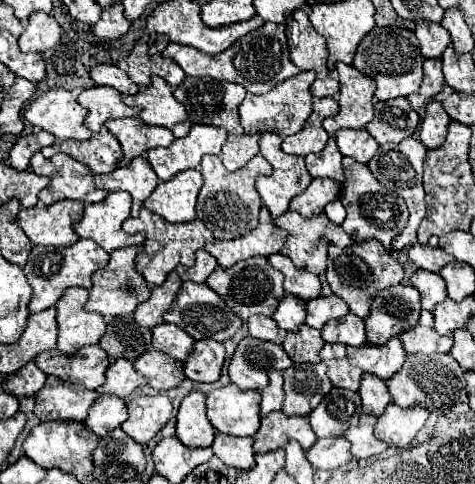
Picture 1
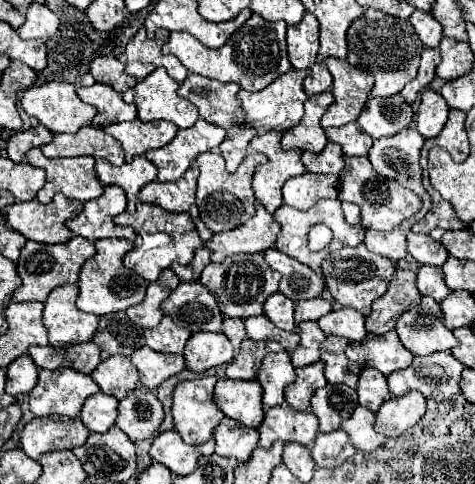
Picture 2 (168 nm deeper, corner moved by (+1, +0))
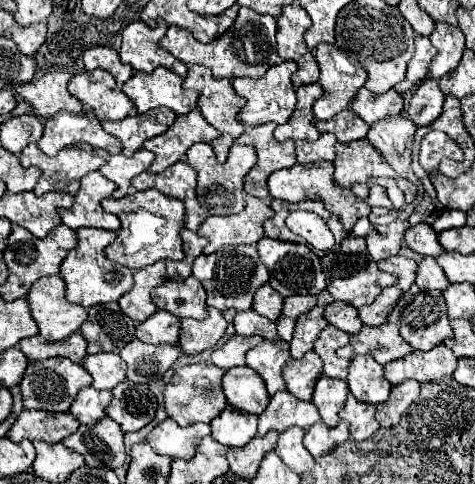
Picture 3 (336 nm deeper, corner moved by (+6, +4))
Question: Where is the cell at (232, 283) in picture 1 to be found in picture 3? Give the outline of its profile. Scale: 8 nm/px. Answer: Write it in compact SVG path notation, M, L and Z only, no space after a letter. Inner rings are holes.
M225 245L211 255L199 255L193 263L193 277L197 277L207 291L207 305L217 307L219 311L251 309L255 291L267 283L269 273L259 261L255 245Z

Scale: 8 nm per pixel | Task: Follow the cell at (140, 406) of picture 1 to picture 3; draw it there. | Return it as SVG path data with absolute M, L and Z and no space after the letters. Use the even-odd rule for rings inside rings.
M129 379L121 381L113 389L113 401L107 407L107 415L113 417L121 429L139 431L155 417L157 399L147 385L137 385Z

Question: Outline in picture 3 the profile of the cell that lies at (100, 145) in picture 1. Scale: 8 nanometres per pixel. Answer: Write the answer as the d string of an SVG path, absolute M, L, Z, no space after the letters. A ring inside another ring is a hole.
M57 113L47 119L39 149L47 155L55 155L61 149L77 143L91 143L93 147L107 149L109 153L121 153L121 141L103 131L99 119L93 113Z

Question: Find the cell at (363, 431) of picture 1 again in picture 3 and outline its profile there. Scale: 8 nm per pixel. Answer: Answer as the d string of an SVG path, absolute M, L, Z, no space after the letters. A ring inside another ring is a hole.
M353 395L347 397L345 409L341 411L341 419L345 419L349 423L351 437L357 441L371 437L379 429L379 423L375 419L375 405L361 403Z

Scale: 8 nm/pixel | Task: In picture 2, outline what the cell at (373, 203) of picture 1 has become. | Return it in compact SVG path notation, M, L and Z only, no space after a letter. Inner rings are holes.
M344 157L346 167L340 173L340 201L348 201L360 207L360 221L364 229L392 231L398 223L412 217L420 209L420 199L406 187L394 181L382 181L372 169L368 157Z

